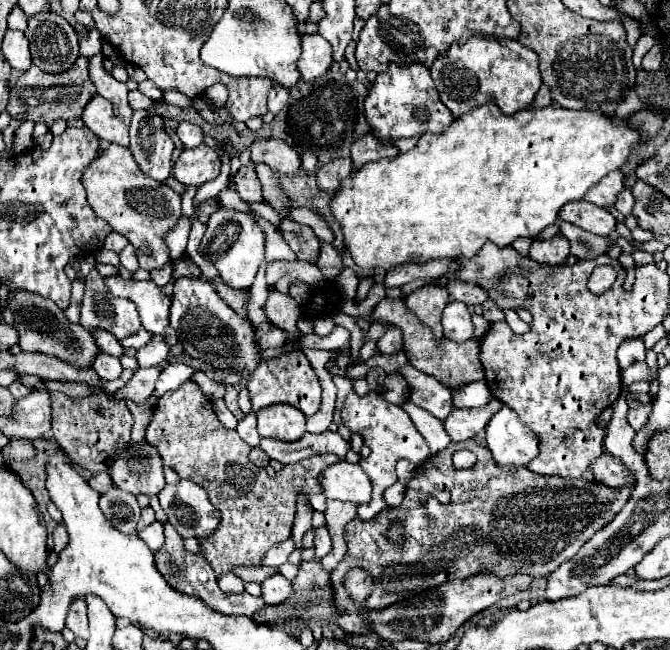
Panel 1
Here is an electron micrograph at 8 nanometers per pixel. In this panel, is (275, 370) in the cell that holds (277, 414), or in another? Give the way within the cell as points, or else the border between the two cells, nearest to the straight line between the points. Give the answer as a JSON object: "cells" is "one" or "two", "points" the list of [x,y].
{"cells":"two","points":[[256,413],[273,404],[290,404],[301,410],[306,418]]}

